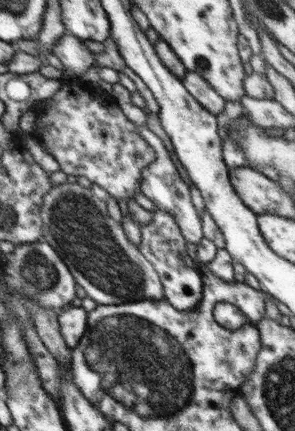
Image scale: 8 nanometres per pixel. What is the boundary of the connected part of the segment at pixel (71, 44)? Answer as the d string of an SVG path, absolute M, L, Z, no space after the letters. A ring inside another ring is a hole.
M62 35L53 47L52 54L60 59L64 68L69 68L78 77L94 65L94 53L74 35Z

